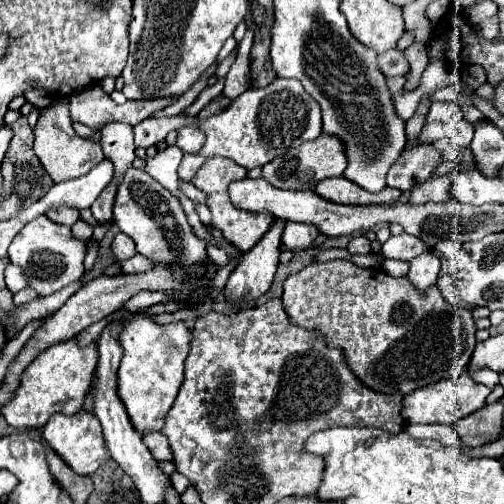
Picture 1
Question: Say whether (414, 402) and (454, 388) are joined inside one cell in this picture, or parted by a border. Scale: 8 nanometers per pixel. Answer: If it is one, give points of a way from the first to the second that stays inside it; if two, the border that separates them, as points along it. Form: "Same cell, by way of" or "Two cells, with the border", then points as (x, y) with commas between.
Same cell, by way of (434, 401)

